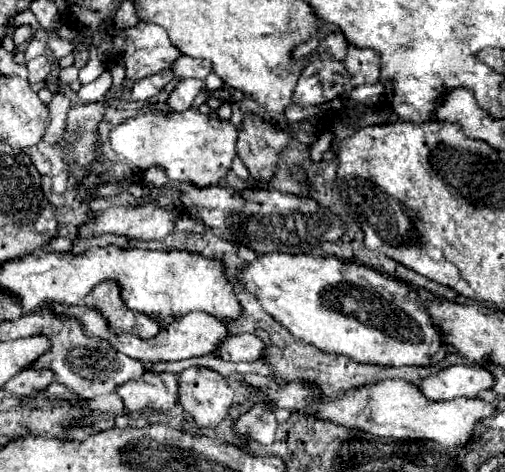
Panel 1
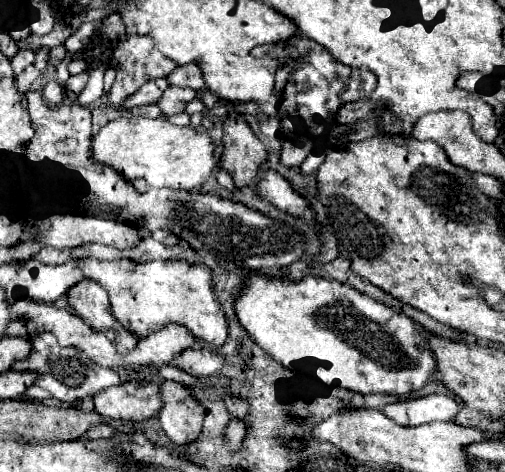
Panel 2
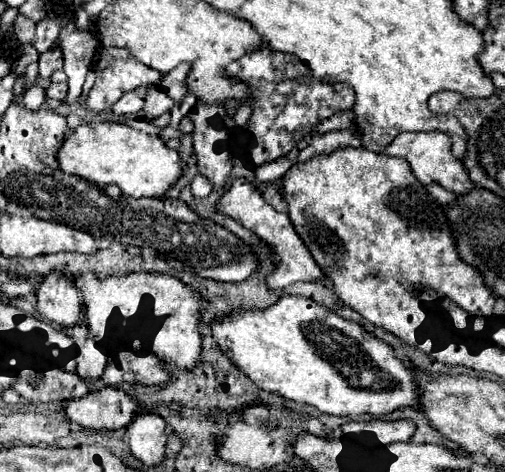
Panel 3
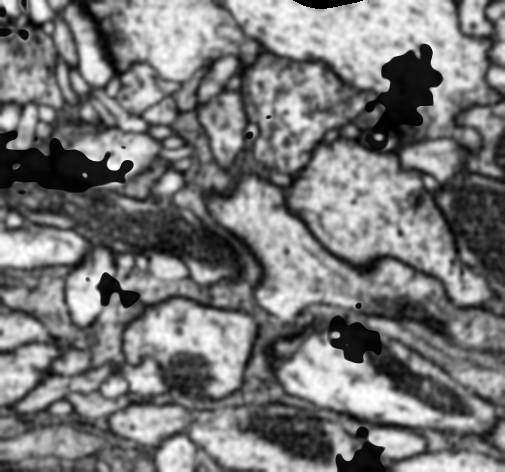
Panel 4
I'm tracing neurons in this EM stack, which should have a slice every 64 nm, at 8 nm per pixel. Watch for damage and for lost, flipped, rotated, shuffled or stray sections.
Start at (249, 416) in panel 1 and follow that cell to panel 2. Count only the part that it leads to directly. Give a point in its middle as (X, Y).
(235, 430)

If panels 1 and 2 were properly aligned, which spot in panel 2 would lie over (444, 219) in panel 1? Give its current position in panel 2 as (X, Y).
(425, 243)

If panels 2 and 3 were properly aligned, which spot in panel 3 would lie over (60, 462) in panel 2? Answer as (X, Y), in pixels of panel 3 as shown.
(22, 465)

